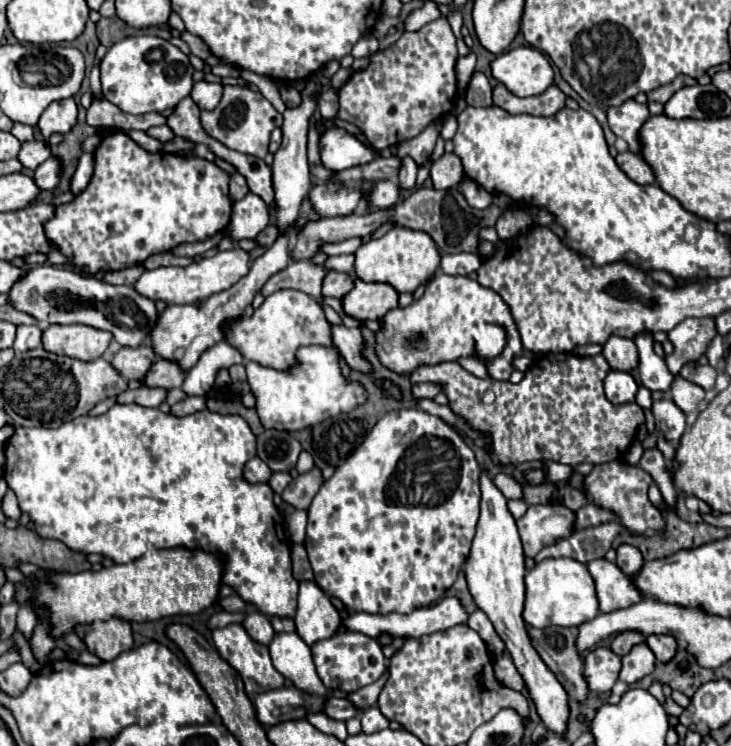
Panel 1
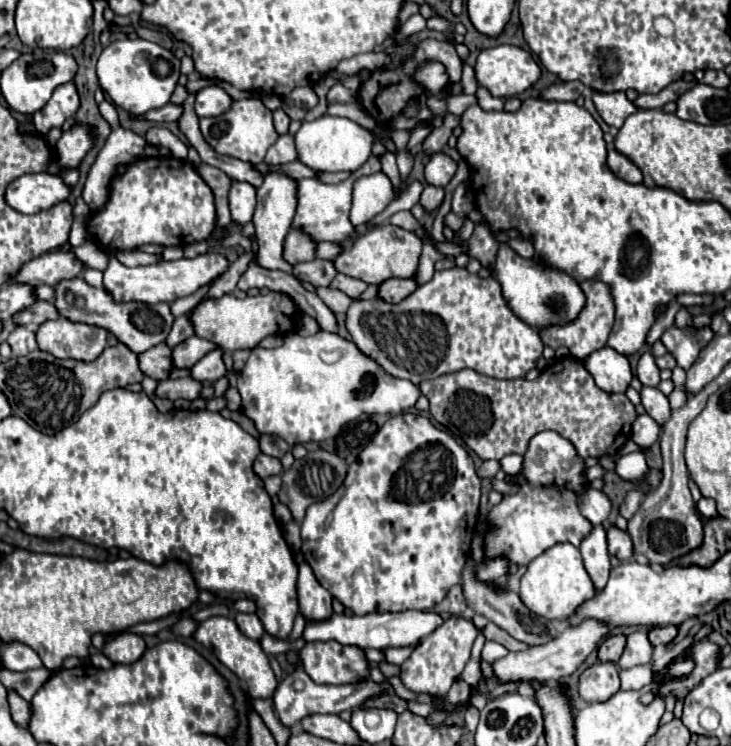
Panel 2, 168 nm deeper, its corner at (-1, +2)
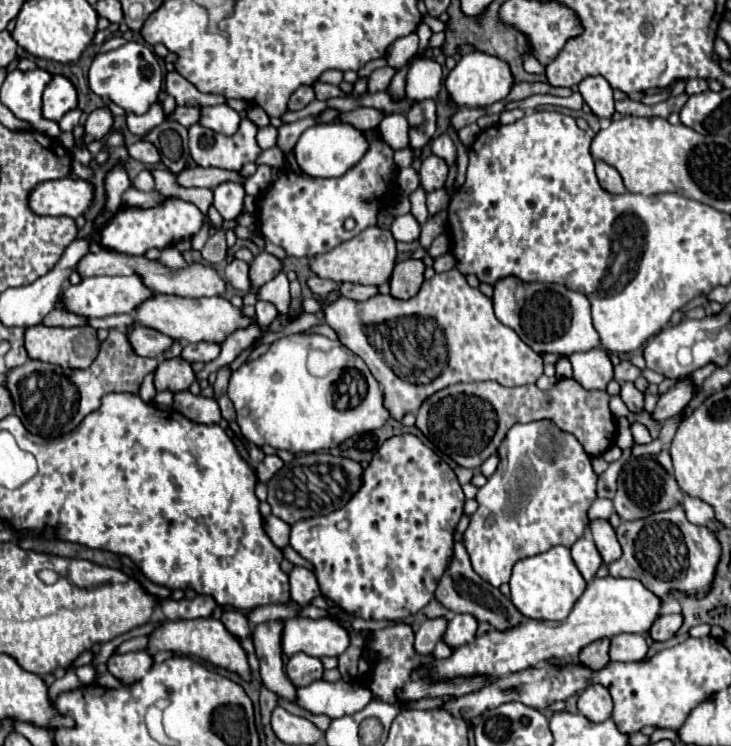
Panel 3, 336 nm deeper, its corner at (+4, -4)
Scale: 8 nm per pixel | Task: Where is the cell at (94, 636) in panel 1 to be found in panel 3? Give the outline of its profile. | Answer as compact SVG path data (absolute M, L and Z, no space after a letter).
M131 651L131 653L123 653L123 655L115 653L107 661L107 669L117 679L123 679L125 683L139 681L149 671L151 665L153 665L153 659L147 651Z

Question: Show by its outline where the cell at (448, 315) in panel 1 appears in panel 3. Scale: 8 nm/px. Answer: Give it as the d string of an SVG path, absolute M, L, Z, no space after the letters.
M457 269L435 273L431 279L425 279L419 293L407 301L395 299L391 295L377 295L363 303L339 297L339 301L325 307L325 321L335 329L341 345L351 349L367 363L383 389L385 407L397 421L409 411L417 413L419 405L429 395L453 383L497 381L505 387L519 387L535 383L543 375L541 355L525 345L513 329L503 325L493 315L491 299L485 297L479 289L471 287Z

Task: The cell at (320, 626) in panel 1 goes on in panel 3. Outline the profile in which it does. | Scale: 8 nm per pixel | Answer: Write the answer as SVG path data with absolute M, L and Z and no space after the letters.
M293 567L293 571L289 573L289 579L291 579L291 599L299 607L307 607L317 595L321 595L317 579L311 569Z

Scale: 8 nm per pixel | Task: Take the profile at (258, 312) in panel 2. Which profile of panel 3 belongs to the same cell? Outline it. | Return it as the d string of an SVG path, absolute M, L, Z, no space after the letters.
M161 293L155 295L153 299L147 299L145 303L141 303L135 319L141 325L153 327L153 329L169 335L171 339L185 339L189 343L207 341L207 343L217 343L217 345L221 345L237 329L245 329L245 327L255 323L253 317L245 315L241 307L231 305L231 301L227 301L225 297L185 299L185 297L161 295Z

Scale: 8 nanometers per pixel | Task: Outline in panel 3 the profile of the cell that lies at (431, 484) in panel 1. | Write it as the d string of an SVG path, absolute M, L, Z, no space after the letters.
M411 433L393 435L375 451L373 459L369 461L369 467L365 469L365 477L361 477L361 489L357 489L357 493L347 501L347 505L343 505L341 509L337 509L329 515L303 519L303 521L297 521L295 525L291 525L291 547L303 559L307 559L313 565L313 571L317 575L317 583L319 583L321 593L327 599L331 599L333 603L337 603L349 615L361 617L365 621L371 621L371 619L377 619L377 621L381 621L381 619L405 621L405 619L413 617L415 613L419 613L429 601L433 601L437 581L441 581L441 573L445 573L445 569L449 567L449 561L453 559L453 535L455 535L459 519L463 517L463 505L465 505L465 495L463 495L463 489L459 485L459 479L457 479L455 471L439 455L435 455L433 449L429 449L419 437L415 437Z

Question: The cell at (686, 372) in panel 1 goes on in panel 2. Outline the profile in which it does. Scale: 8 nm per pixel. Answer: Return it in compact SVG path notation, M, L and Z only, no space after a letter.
M688 325L684 329L680 327L666 329L660 341L668 349L668 353L676 359L678 367L690 369L698 353L712 341L712 337L714 337L714 331L710 329L710 325L708 327Z

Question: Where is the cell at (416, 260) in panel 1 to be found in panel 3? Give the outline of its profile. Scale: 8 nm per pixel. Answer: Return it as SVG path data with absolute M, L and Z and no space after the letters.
M369 227L351 241L341 243L329 253L317 255L311 263L311 269L325 279L343 283L359 283L359 285L383 285L389 281L393 267L397 263L397 249L395 249L395 239L389 229L379 229L379 227Z

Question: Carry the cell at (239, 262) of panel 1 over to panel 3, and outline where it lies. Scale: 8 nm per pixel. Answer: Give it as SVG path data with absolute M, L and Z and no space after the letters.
M137 273L129 277L87 277L79 285L69 285L67 289L63 289L63 293L65 309L83 317L107 317L119 313L133 315L141 301L155 297L155 293L141 281L141 277L137 277Z

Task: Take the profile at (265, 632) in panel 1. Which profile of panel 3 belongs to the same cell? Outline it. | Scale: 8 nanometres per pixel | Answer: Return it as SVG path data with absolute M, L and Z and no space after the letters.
M225 611L221 615L221 621L227 627L227 631L233 633L235 637L239 637L239 639L245 639L245 637L251 635L251 625L249 625L247 617L239 611Z

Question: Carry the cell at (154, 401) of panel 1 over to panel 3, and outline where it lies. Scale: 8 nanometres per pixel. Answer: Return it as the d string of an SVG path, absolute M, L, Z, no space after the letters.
M189 389L177 391L173 395L173 409L195 423L211 425L211 423L219 423L219 419L221 419L219 405L215 399L207 399L203 395L193 395Z

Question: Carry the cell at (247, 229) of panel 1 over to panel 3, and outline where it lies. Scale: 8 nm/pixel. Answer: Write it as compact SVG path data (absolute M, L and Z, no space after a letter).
M221 183L213 189L213 207L223 215L225 221L235 221L243 211L245 189L241 183Z

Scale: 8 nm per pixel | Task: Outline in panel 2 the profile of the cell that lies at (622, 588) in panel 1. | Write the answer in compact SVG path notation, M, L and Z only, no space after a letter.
M602 525L594 527L588 537L580 543L580 553L584 559L584 567L594 583L596 589L602 589L606 585L608 573L610 573L610 557L606 549L606 531Z

